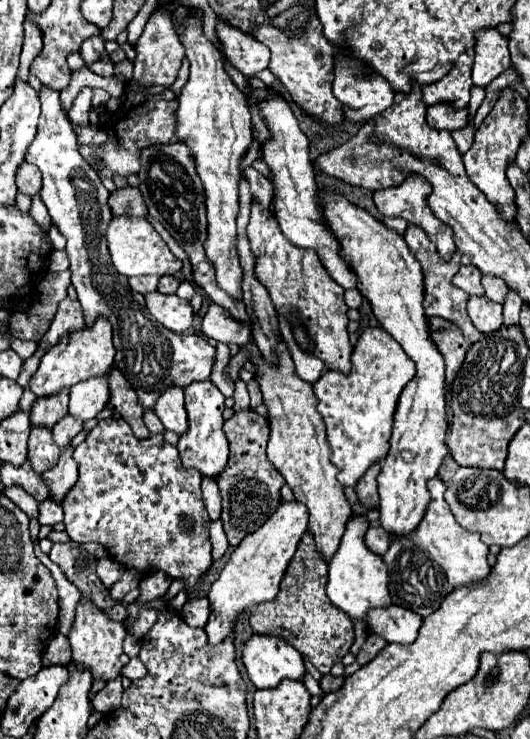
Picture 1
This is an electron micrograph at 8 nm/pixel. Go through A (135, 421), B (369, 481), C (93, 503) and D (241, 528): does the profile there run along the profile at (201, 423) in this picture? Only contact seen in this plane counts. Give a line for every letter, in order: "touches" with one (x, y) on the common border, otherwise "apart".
A: apart
B: apart
C: touches (183, 463)
D: touches (228, 447)

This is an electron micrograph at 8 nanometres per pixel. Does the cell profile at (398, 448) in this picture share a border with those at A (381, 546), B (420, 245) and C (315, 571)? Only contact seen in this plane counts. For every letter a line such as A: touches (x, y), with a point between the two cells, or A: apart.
A: touches (385, 530)
B: touches (422, 273)
C: apart

